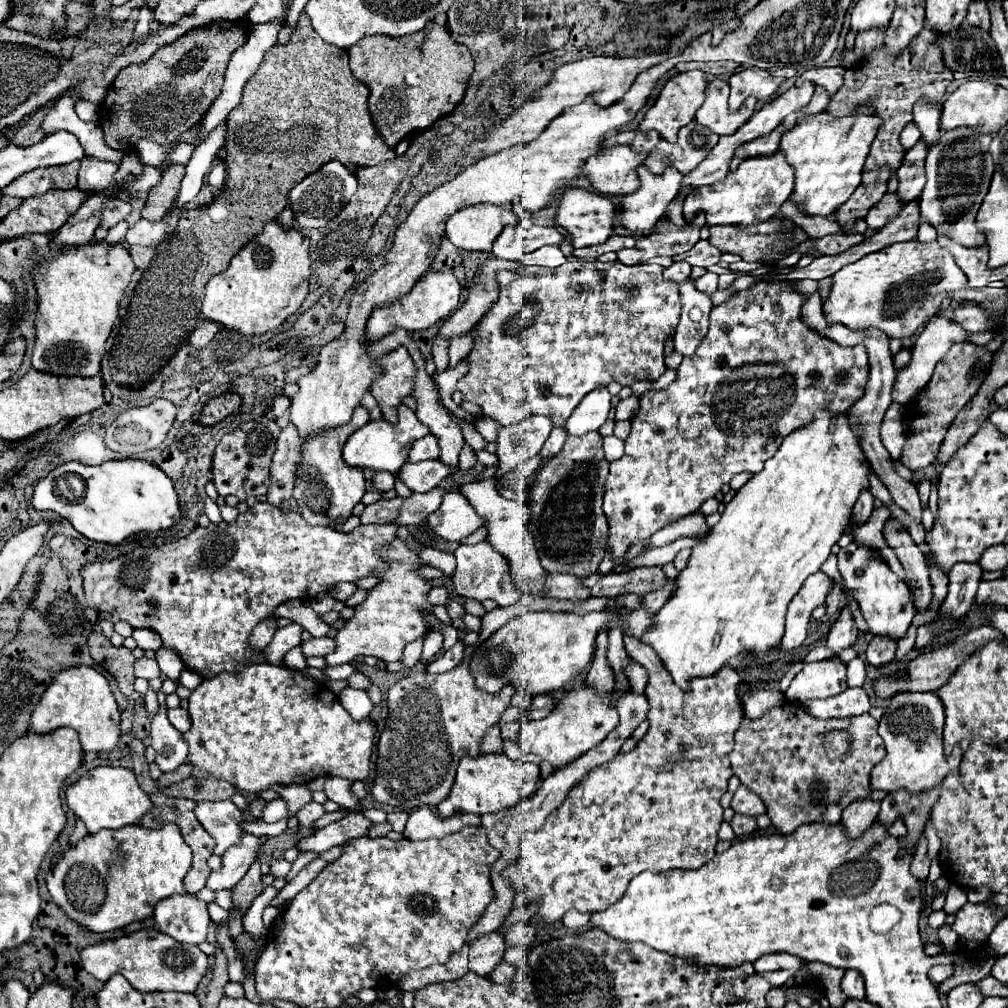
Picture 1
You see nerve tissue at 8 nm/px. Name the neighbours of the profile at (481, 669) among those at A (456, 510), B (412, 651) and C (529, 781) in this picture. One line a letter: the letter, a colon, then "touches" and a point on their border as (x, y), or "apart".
A: apart
B: apart
C: apart

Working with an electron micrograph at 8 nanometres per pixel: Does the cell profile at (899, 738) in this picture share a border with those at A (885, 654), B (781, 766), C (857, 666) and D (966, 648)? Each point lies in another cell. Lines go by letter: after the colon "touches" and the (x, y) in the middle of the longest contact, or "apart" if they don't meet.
A: apart
B: touches (884, 749)
C: apart
D: touches (912, 691)

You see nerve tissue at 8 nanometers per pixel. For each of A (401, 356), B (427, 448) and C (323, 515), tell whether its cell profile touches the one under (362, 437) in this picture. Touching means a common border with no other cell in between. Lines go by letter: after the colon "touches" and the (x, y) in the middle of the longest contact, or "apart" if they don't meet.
A: touches (397, 416)
B: touches (415, 442)
C: touches (344, 444)

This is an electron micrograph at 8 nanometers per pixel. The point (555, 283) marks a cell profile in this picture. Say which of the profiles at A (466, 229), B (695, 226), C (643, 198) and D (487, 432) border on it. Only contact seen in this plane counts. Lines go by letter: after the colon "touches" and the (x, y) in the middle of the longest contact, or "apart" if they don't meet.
A: apart
B: touches (631, 265)
C: apart
D: touches (492, 419)

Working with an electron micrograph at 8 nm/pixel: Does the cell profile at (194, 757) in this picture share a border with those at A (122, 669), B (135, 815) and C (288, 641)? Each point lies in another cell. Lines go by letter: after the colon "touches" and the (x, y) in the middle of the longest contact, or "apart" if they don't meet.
A: apart
B: apart
C: touches (275, 663)

